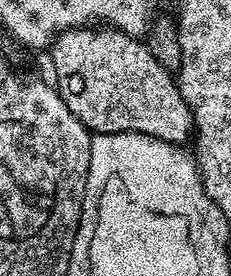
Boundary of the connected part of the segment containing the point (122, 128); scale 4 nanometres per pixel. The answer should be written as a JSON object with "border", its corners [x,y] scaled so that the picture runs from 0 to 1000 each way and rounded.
{"border":[[[351,98],[338,105],[294,105],[281,120],[251,120],[238,149],[216,167],[216,196],[225,192],[225,250],[242,261],[234,304],[260,330],[260,351],[286,373],[286,388],[303,388],[312,413],[359,446],[403,486],[420,482],[632,482],[675,504],[727,511],[745,525],[792,529],[797,507],[827,500],[840,482],[831,446],[831,406],[805,373],[805,359],[788,359],[775,304],[753,290],[749,268],[719,243],[701,243],[701,228],[684,228],[684,214],[667,214],[667,199],[649,199],[636,159],[602,130],[567,120],[537,120],[524,105],[481,98]]]}

